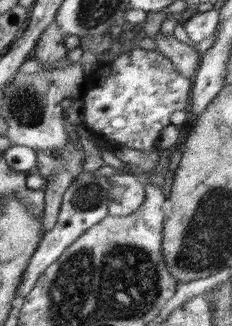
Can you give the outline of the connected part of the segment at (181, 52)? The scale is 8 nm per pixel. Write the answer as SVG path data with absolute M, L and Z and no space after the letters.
M159 32L154 40L158 46L158 51L171 60L181 76L191 78L195 74L195 70L199 66L199 53L197 53L197 50L177 41L175 35L166 36Z

